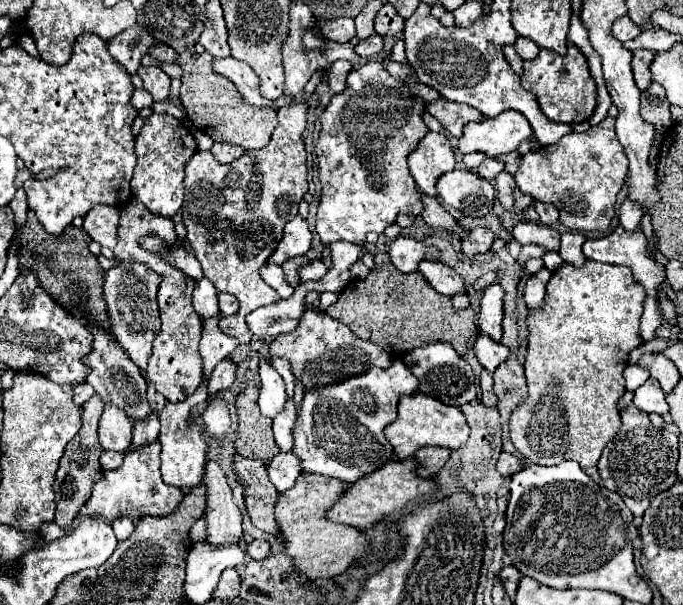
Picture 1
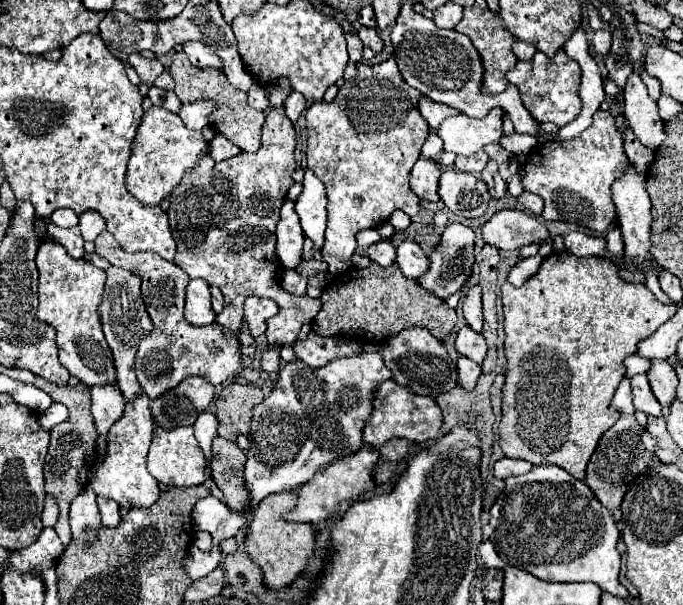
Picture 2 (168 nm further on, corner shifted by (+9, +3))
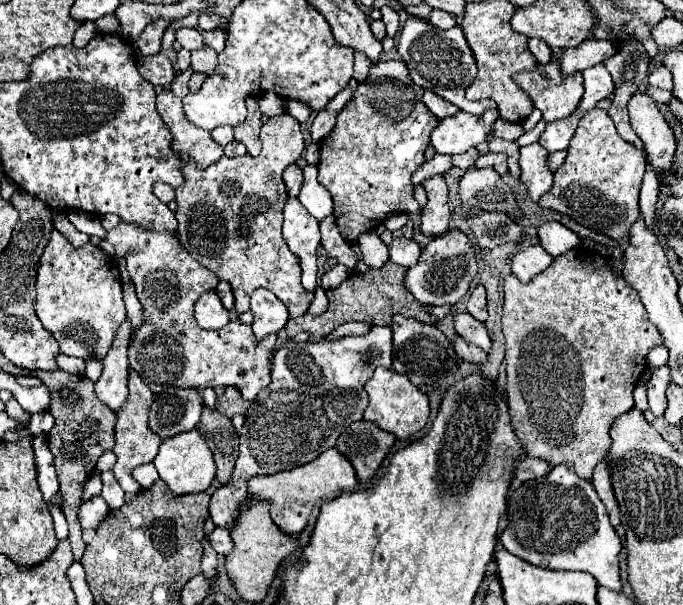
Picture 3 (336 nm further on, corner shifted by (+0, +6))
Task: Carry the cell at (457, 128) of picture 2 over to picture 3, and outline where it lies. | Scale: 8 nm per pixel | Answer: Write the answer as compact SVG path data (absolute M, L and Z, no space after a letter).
M485 110L481 116L457 112L455 116L443 118L431 132L431 146L437 154L461 154L469 148L485 142L491 134L491 126L499 116L497 110Z

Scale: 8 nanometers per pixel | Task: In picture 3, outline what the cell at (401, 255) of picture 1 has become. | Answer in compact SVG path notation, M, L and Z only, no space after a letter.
M375 230L363 232L363 234L357 238L357 246L359 246L359 252L361 252L363 262L365 262L369 268L381 268L381 266L389 260L389 250L387 250L387 246L381 242L381 238L377 236Z

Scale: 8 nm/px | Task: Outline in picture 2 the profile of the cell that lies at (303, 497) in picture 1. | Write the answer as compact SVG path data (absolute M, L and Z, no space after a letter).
M298 489L272 493L260 501L252 515L252 523L248 527L246 537L246 553L258 563L264 571L266 585L272 589L282 589L290 585L308 565L308 561L314 557L314 545L316 545L316 529L310 523L298 523L298 521L286 521L284 515L290 513L298 503Z

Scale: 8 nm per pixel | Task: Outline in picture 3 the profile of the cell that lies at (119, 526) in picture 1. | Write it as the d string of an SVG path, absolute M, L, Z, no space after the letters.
M113 470L103 472L103 474L101 474L101 480L103 480L103 492L101 492L101 496L105 498L105 502L109 504L109 508L115 510L115 508L119 508L121 504L125 504L125 498L123 498L125 492L119 488Z

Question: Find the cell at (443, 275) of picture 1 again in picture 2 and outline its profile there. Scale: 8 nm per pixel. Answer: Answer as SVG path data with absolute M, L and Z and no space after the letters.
M404 241L396 251L396 265L408 279L418 279L428 273L428 257L424 255L422 247L414 241Z

